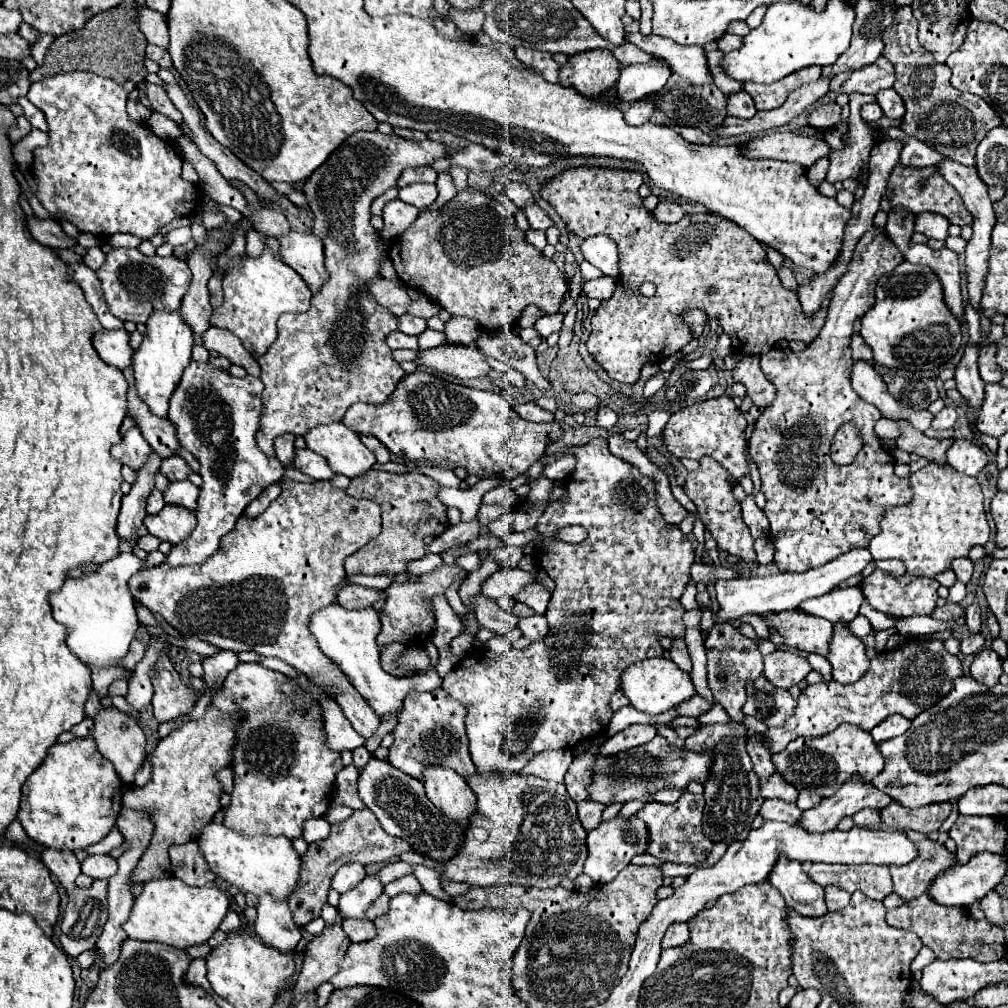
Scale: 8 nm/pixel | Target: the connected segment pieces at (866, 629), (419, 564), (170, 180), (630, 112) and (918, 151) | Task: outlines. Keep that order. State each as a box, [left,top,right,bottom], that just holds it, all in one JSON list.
[[847,614,871,638],[407,554,443,576],[27,72,201,240],[623,100,655,126],[886,128,945,168]]

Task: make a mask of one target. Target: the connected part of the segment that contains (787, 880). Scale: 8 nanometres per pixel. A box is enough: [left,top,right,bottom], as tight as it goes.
[769,860,827,918]

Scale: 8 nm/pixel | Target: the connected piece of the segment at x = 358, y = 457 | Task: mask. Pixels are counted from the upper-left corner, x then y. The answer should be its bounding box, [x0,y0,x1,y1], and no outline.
[305,422,375,478]

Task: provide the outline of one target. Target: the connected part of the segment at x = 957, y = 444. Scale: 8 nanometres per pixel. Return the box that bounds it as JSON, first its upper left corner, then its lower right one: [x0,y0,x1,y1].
[947,440,987,476]

